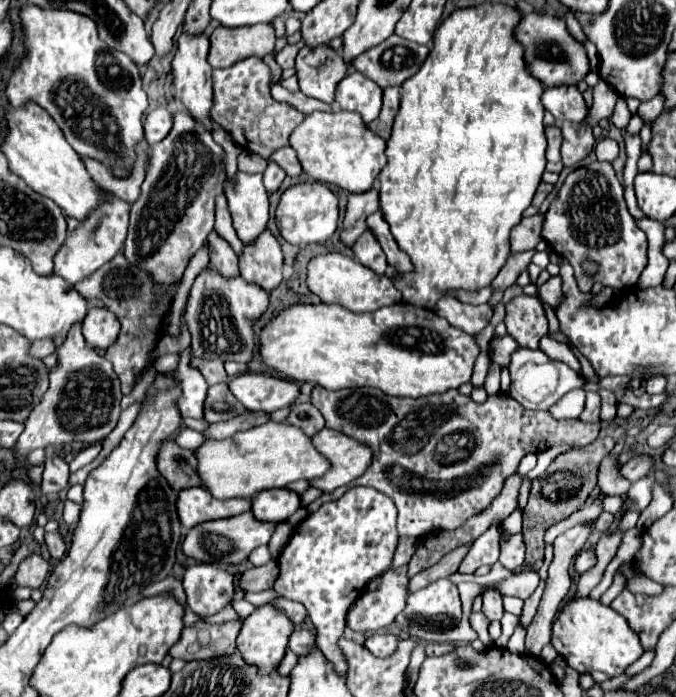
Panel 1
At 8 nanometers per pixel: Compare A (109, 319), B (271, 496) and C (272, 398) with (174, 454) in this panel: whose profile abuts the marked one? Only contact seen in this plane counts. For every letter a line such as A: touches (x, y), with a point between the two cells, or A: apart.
A: apart
B: apart
C: apart

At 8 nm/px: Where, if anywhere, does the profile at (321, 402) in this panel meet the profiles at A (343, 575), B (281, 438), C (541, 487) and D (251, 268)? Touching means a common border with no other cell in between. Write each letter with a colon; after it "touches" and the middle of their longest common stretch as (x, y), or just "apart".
A: touches (390, 499)
B: apart
C: touches (585, 445)
D: apart

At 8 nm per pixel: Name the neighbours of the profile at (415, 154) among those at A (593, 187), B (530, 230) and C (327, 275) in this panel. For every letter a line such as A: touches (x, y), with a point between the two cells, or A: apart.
A: apart
B: touches (509, 235)
C: touches (398, 289)

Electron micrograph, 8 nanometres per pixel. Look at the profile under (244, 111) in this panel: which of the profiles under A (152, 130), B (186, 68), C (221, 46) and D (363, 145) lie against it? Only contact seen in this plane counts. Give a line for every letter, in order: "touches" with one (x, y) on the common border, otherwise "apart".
A: apart
B: touches (212, 94)
C: touches (239, 61)
D: touches (294, 129)

